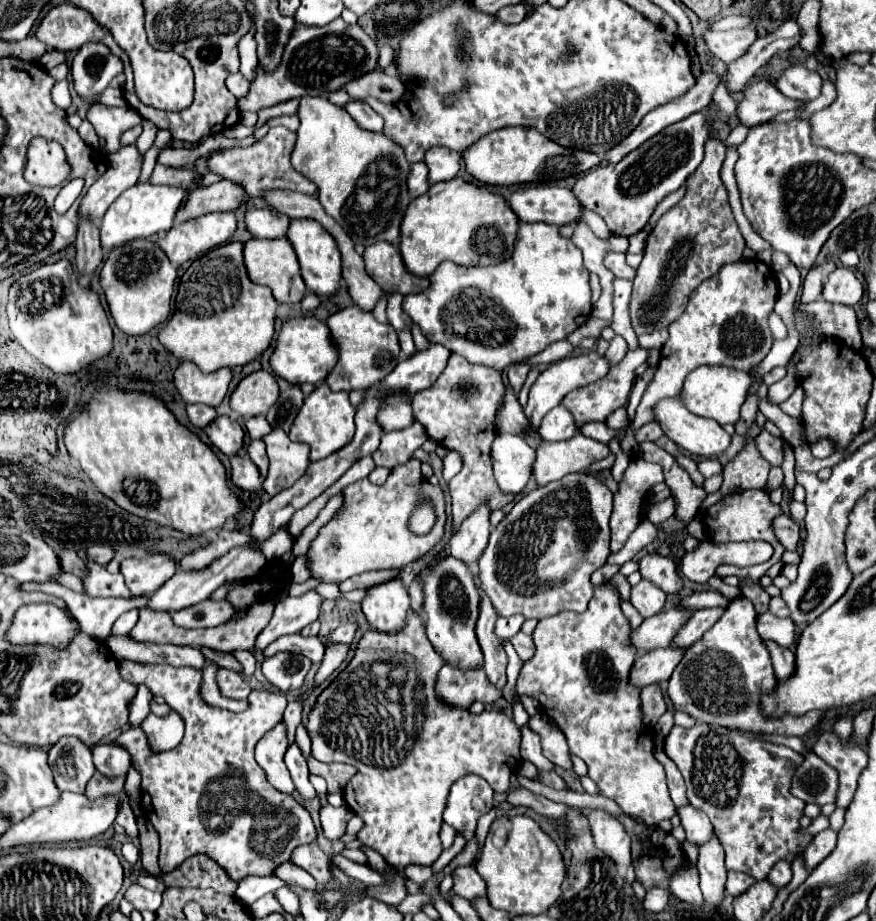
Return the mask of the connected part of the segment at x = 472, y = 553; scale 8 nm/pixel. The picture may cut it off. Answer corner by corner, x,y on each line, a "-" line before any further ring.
481,504
477,512
473,512
457,530
457,534
449,542
449,552
463,560
467,566
475,566
477,558
485,550
485,544
489,540
489,514
491,508
487,504

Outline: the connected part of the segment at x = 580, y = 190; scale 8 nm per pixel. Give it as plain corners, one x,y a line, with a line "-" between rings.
703,112
691,114
689,118
675,122
643,142
633,154
627,154
619,164
599,166
577,180
573,192
581,196
581,202
597,212
611,234
631,236
637,234
653,214
657,202
669,192
685,184
691,172
703,160
703,144
711,136
707,116

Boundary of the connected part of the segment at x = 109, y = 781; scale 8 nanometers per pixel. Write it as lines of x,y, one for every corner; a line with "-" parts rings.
95,770
93,778
91,778
89,784
87,784
85,794
87,794
87,796
103,796
103,794
109,794
109,792
119,792
123,784
125,784
125,776
107,778
107,776
103,776
99,770

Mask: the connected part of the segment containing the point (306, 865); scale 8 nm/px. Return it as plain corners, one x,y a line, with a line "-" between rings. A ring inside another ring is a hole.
305,844
293,852
293,864
307,870
321,888
331,882
331,862
329,856
317,844

